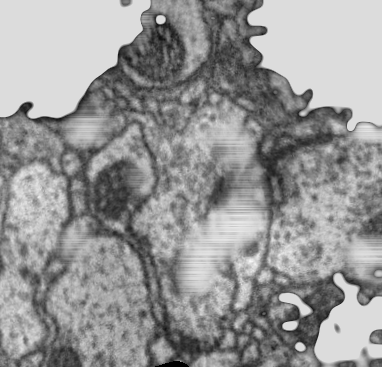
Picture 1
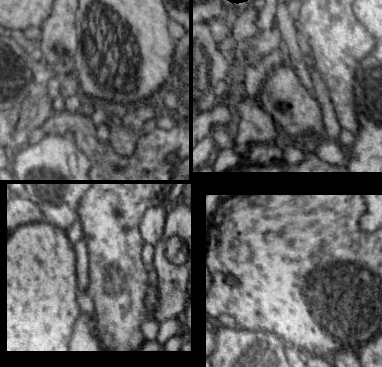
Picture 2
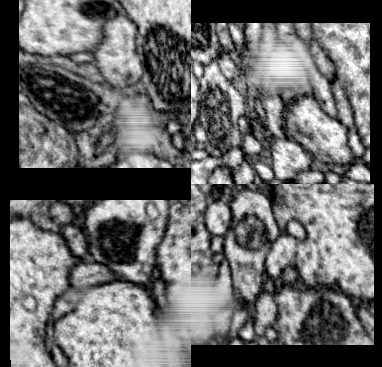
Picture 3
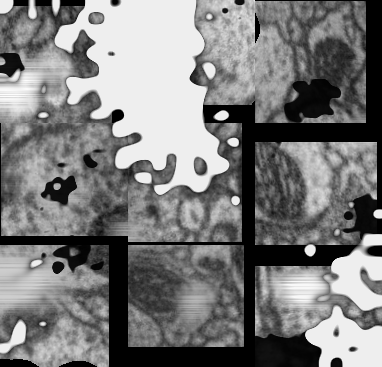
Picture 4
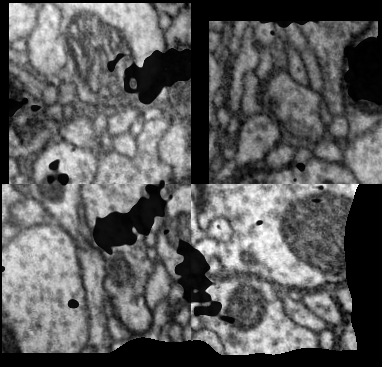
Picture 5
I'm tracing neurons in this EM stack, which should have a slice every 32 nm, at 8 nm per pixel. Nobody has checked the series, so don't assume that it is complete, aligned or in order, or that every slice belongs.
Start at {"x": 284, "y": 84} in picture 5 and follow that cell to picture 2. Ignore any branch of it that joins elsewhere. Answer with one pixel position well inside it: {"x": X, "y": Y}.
{"x": 294, "y": 108}

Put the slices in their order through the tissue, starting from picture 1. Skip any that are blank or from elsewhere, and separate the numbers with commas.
1, 4, 2, 3, 5

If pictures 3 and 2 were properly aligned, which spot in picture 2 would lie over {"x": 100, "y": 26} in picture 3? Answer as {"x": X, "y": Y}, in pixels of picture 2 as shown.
{"x": 53, "y": 0}

